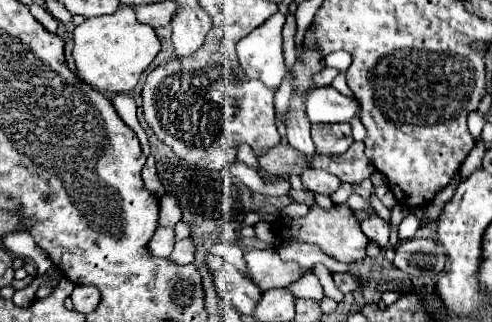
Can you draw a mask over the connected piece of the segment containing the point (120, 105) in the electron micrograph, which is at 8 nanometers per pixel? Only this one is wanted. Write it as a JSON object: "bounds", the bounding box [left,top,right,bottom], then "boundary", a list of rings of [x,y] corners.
{"bounds":[111,94,149,156],"boundary":[[[115,94],[111,98],[111,104],[115,108],[115,112],[123,118],[123,122],[137,134],[139,142],[141,142],[141,150],[145,156],[149,156],[149,142],[147,142],[147,136],[145,136],[145,130],[141,128],[139,120],[137,120],[137,104],[131,96],[127,94]]]}

